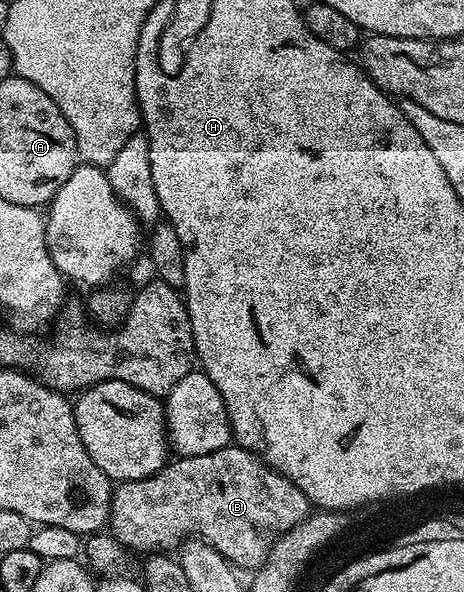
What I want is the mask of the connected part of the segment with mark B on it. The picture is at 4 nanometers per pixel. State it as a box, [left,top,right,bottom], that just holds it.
[107,443,304,567]

